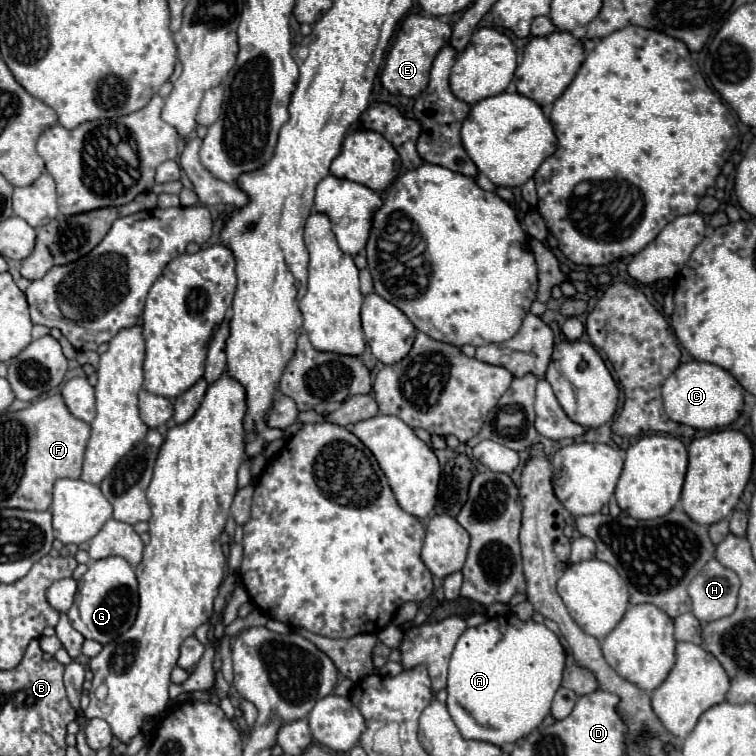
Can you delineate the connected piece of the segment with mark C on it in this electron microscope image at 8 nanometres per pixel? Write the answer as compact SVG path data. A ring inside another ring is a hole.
M689 361L679 365L663 383L663 407L669 419L695 429L721 429L743 411L743 393L737 379L713 363Z

